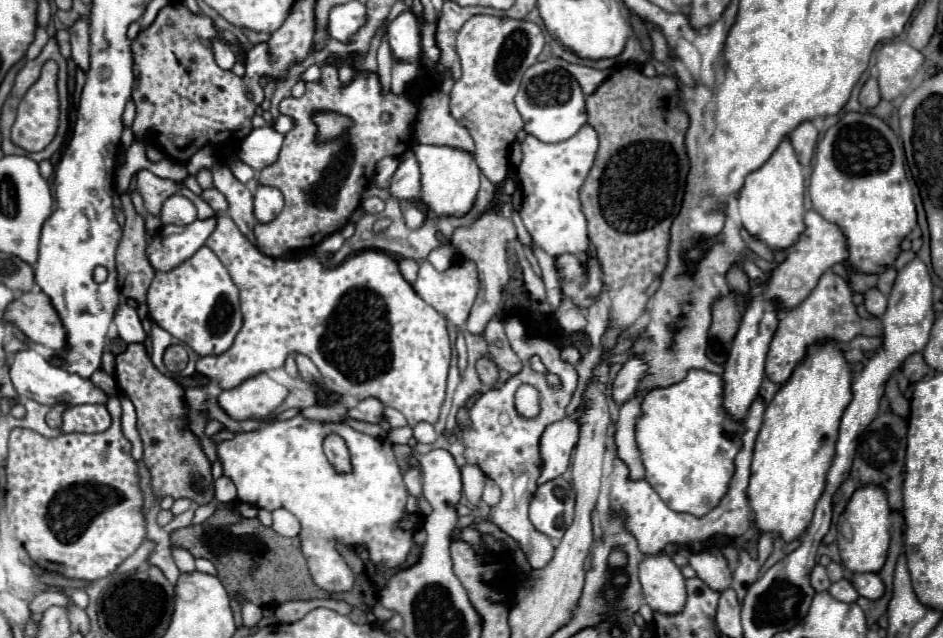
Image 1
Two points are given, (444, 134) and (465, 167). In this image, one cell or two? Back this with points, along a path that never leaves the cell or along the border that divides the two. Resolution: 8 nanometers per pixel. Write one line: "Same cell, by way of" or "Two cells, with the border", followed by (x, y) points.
Two cells, with the border (416, 142), (426, 145), (450, 146), (451, 148), (459, 148), (459, 150), (465, 150), (465, 152), (469, 152), (469, 154), (477, 156)

